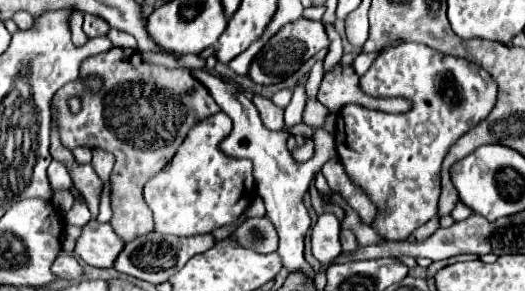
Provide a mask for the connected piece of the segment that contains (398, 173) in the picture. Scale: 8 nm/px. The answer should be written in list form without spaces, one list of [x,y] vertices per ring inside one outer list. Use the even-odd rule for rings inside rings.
[[[400,43],[396,47],[384,49],[374,59],[370,69],[360,77],[360,89],[370,97],[406,97],[412,101],[412,109],[406,113],[384,113],[378,109],[362,107],[358,103],[344,105],[336,117],[334,135],[338,159],[346,175],[378,209],[372,221],[376,233],[384,239],[406,239],[414,229],[436,217],[442,161],[458,137],[462,137],[490,113],[498,87],[486,71],[482,73],[478,65],[466,59],[442,55],[420,43]]]

